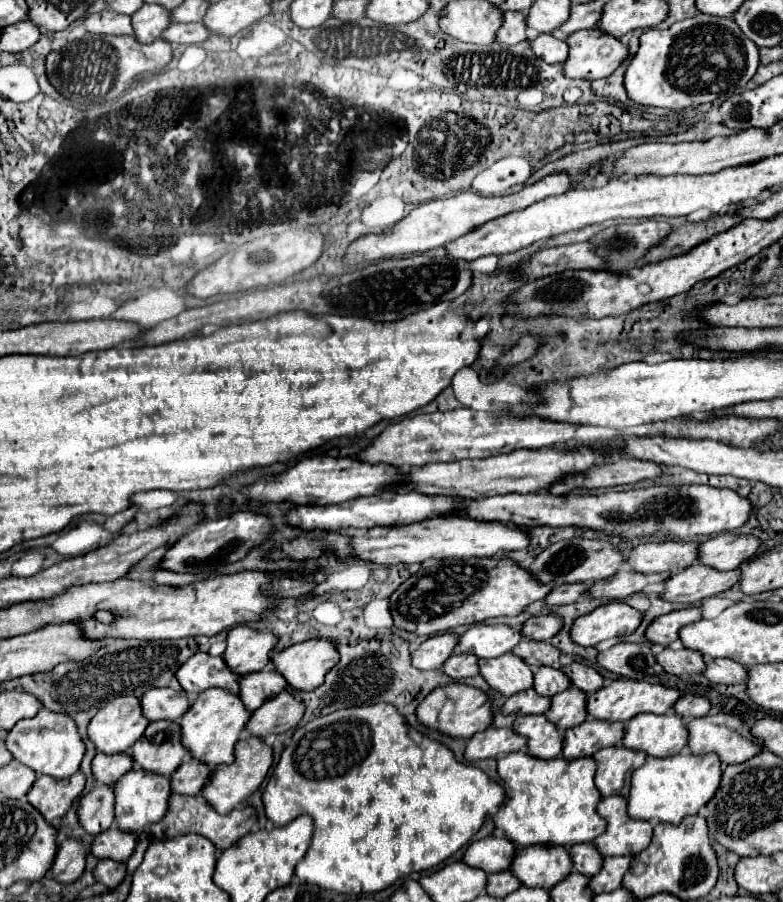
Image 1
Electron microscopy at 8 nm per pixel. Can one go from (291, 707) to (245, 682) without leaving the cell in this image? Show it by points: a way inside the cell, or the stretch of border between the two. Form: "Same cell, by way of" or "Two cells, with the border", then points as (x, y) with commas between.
Two cells, with the border (252, 713), (267, 700), (288, 689)

